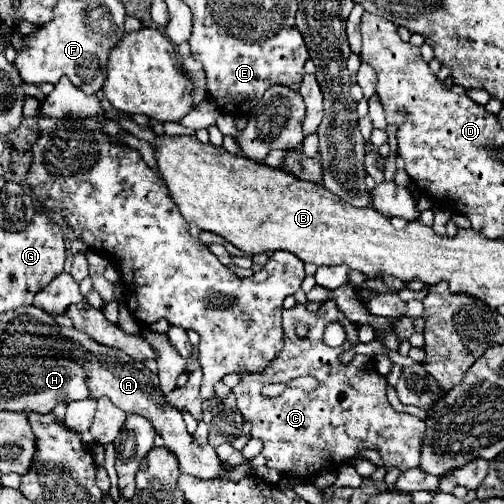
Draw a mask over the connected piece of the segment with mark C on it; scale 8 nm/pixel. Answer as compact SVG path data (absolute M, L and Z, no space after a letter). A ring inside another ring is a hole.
M334 301L322 303L322 307L316 313L310 313L306 305L294 305L292 309L282 311L284 321L284 349L280 357L264 369L264 373L244 373L238 387L234 387L234 395L238 399L238 409L242 411L242 417L252 423L252 437L258 437L264 441L264 457L268 459L268 467L280 471L284 477L294 479L312 479L320 471L338 471L346 459L356 455L362 449L376 449L382 455L384 467L398 467L400 471L418 467L420 463L420 445L424 437L424 421L408 415L408 413L396 413L392 405L386 399L386 377L378 375L374 369L372 357L356 355L350 365L340 365L338 355L344 353L348 347L358 343L358 327L350 323L334 305ZM306 321L310 325L310 335L306 339L298 339L294 333L294 323ZM338 321L346 329L346 343L338 349L332 349L324 343L324 329L328 323ZM300 375L314 375L318 379L318 387L310 393L294 387L286 387L282 395L274 399L266 399L260 391L266 383L290 383L294 377Z

